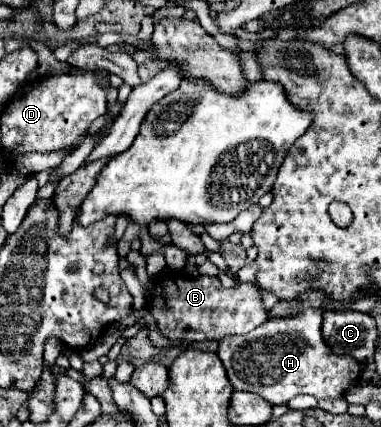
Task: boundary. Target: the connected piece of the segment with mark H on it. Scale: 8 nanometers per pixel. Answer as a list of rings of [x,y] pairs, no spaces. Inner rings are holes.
[[[305,309],[295,317],[269,317],[257,329],[245,335],[231,335],[219,341],[217,355],[237,391],[261,395],[271,405],[285,405],[295,395],[313,395],[317,399],[335,399],[349,385],[359,381],[359,363],[329,351],[321,337],[321,309]]]

